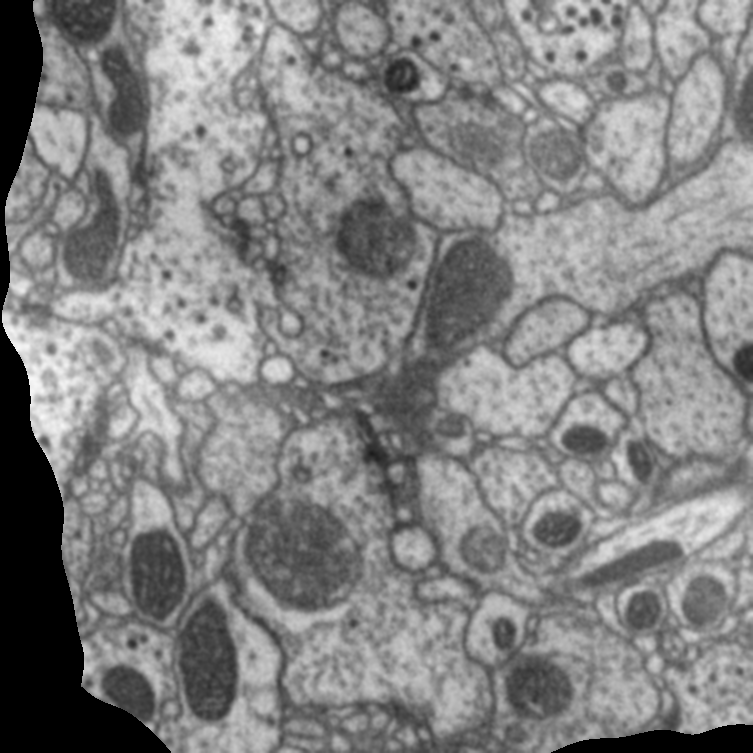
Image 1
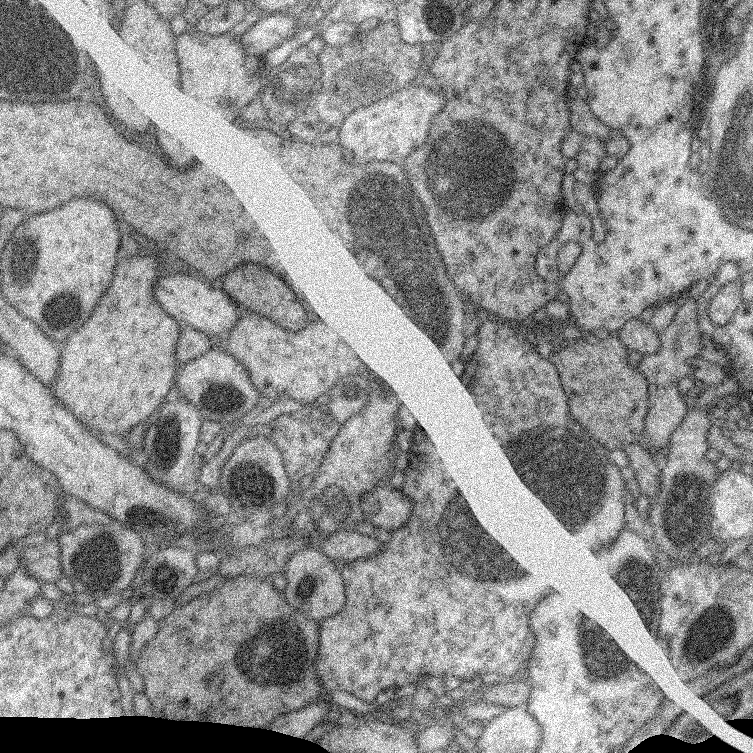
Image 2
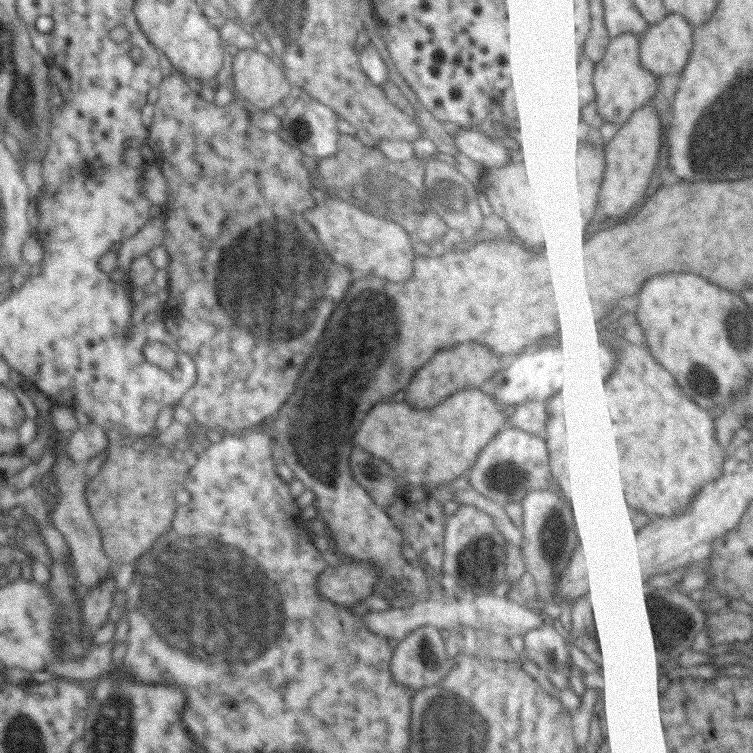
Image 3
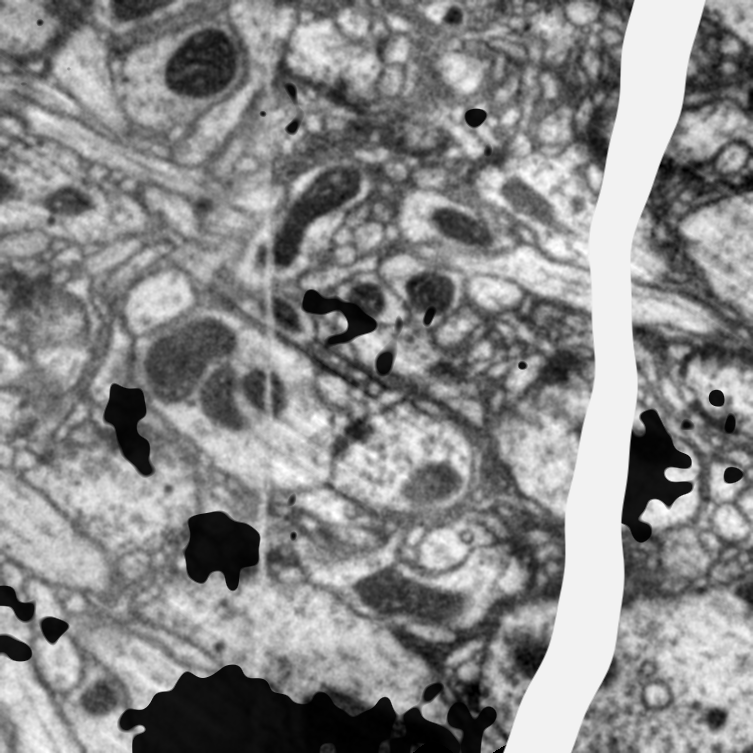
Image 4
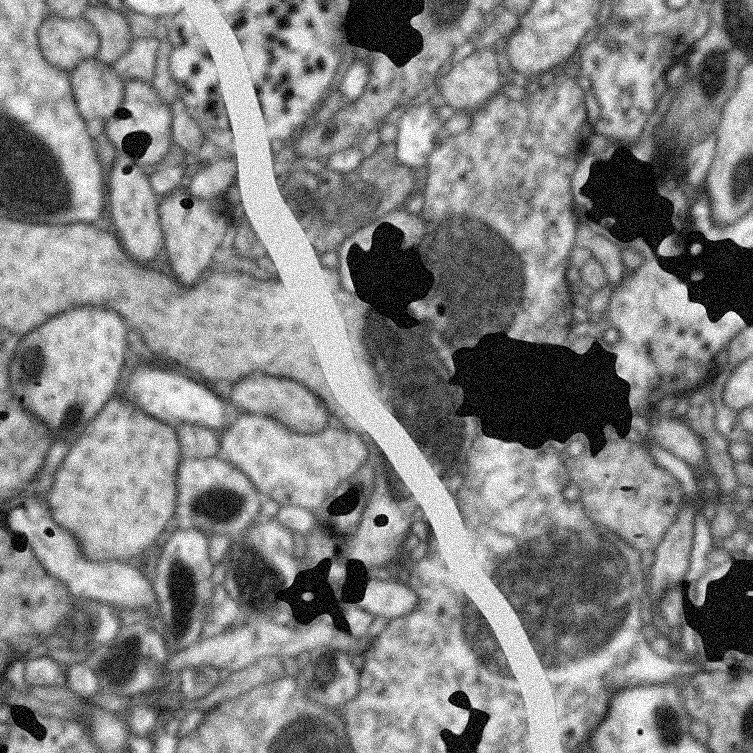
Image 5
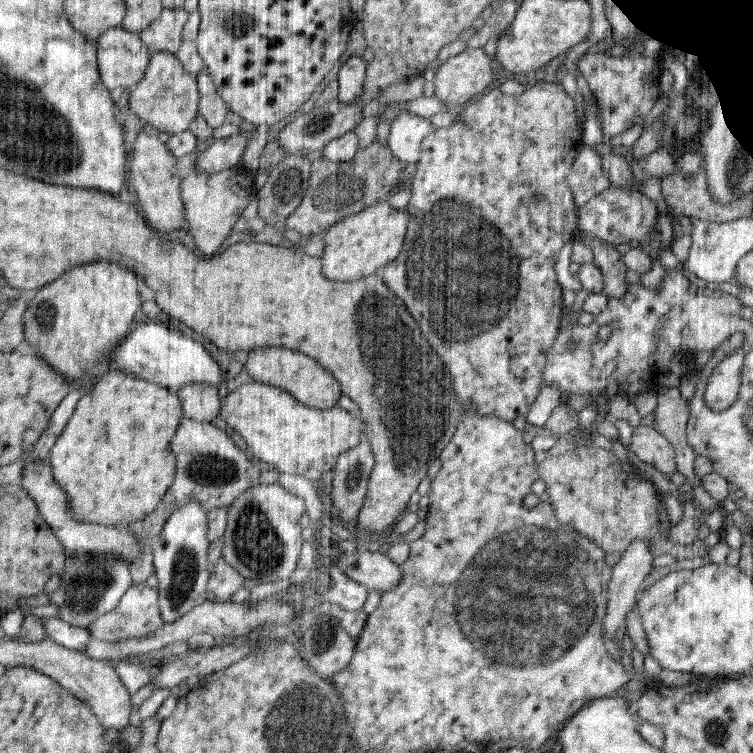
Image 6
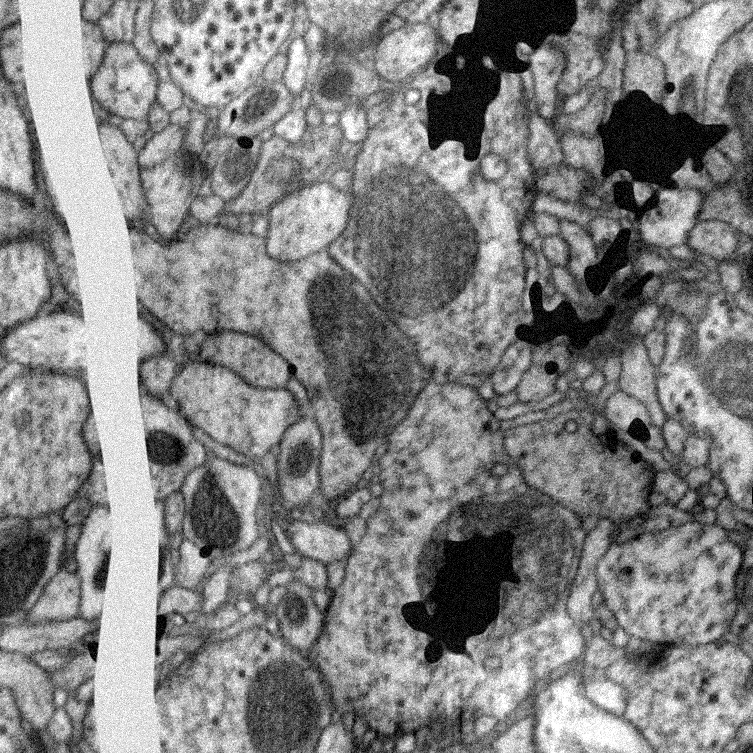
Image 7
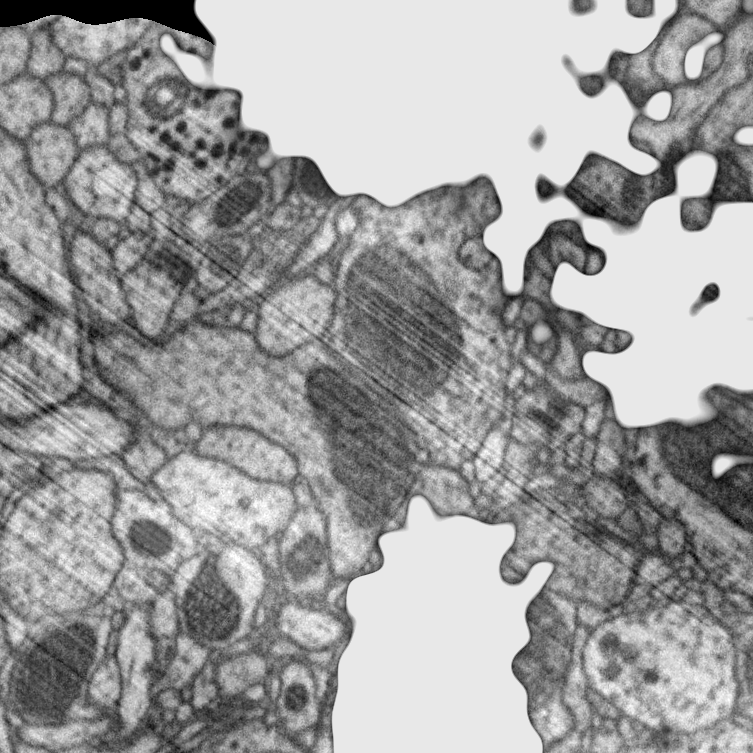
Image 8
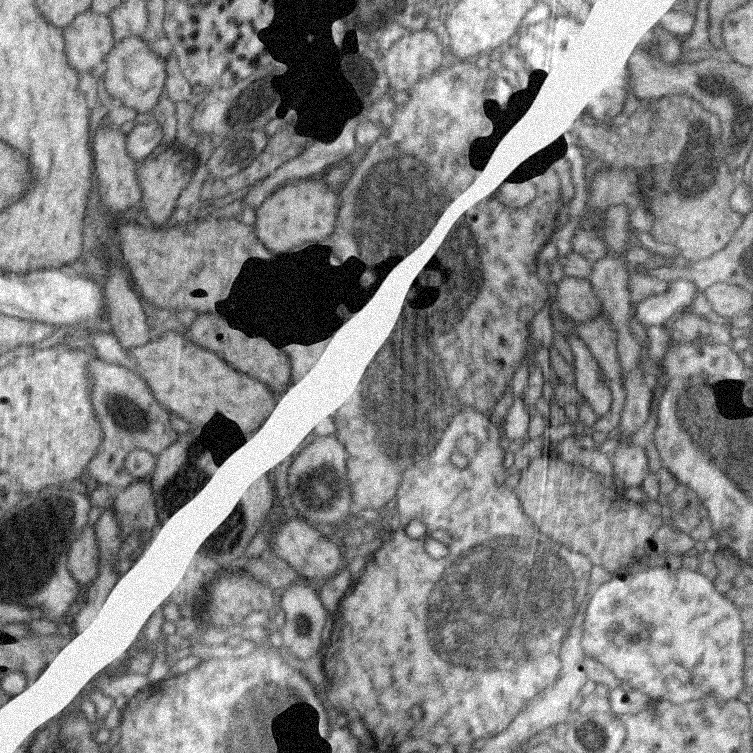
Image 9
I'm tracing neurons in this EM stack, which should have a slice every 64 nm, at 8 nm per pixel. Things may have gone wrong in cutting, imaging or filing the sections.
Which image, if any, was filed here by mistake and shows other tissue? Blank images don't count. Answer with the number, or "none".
4

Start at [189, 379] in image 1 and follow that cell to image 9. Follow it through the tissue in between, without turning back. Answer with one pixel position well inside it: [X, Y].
[629, 463]

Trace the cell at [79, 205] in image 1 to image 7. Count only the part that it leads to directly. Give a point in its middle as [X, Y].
[718, 240]

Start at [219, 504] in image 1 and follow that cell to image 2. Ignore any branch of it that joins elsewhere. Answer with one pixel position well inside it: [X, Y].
[642, 463]

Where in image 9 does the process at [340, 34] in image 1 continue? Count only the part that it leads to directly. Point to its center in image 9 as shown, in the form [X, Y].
[420, 53]

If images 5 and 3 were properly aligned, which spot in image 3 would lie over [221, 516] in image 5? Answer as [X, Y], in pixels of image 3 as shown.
[511, 487]

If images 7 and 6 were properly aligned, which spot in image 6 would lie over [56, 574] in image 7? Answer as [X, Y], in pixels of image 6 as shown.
[136, 584]

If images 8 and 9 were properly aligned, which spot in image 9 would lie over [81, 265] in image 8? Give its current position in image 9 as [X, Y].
[100, 147]

